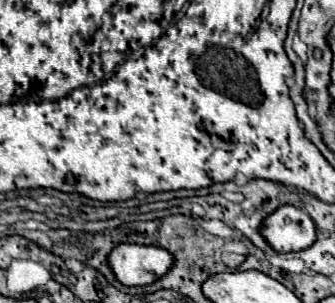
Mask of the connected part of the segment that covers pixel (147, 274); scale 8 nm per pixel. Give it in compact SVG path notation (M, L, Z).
M121 244L109 254L109 266L125 286L147 286L173 266L173 254L157 246Z

